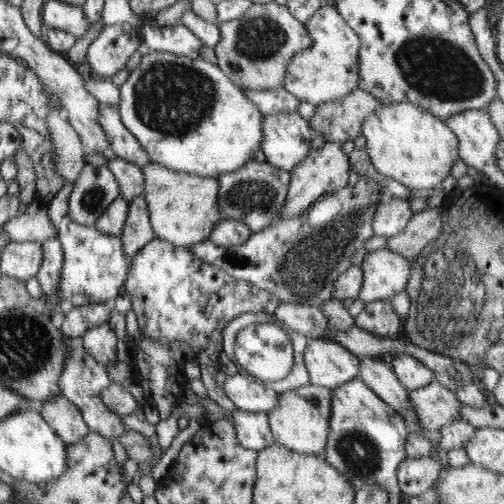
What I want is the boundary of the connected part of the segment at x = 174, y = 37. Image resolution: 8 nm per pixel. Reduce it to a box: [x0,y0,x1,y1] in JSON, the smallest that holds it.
[139,23,204,58]

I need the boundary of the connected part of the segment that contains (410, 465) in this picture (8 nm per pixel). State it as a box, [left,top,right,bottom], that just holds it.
[397,455,445,497]

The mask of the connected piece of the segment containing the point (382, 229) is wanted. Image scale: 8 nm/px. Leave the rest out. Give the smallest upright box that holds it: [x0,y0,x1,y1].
[373,197,412,238]

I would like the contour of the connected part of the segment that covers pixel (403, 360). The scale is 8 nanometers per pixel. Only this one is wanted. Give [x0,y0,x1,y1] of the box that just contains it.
[391,354,435,392]

